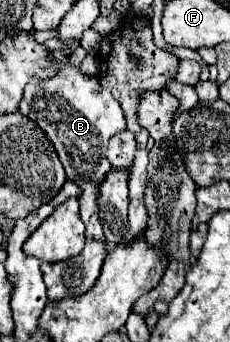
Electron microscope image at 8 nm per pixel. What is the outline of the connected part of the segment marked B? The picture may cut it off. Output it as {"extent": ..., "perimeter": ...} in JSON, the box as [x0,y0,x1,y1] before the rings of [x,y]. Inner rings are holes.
{"extent":[19,49,125,253],"perimeter":[[[57,49],[57,51],[51,51],[49,55],[61,67],[57,69],[55,75],[47,79],[31,77],[19,101],[19,113],[35,121],[47,133],[49,141],[53,143],[65,167],[67,179],[75,181],[83,189],[79,197],[79,207],[81,207],[81,221],[87,227],[85,237],[107,245],[105,249],[109,253],[115,249],[115,245],[105,239],[101,223],[99,223],[97,185],[101,177],[105,177],[105,173],[111,169],[111,163],[105,157],[105,149],[107,149],[109,137],[115,131],[125,129],[125,115],[117,99],[99,85],[99,79],[95,75],[87,75],[71,63],[71,53]]]}

